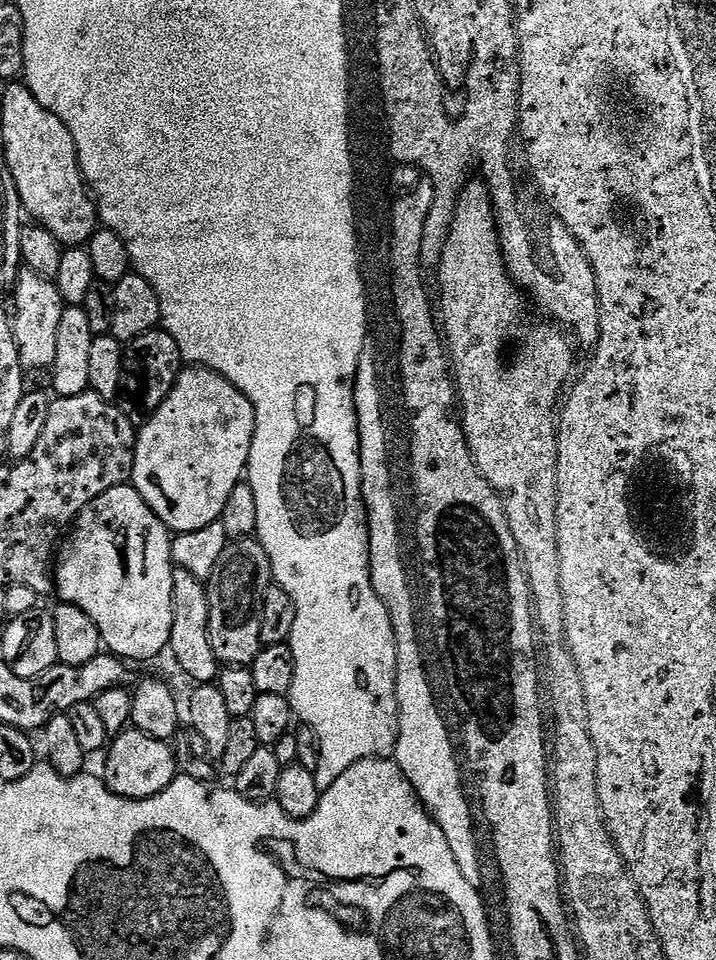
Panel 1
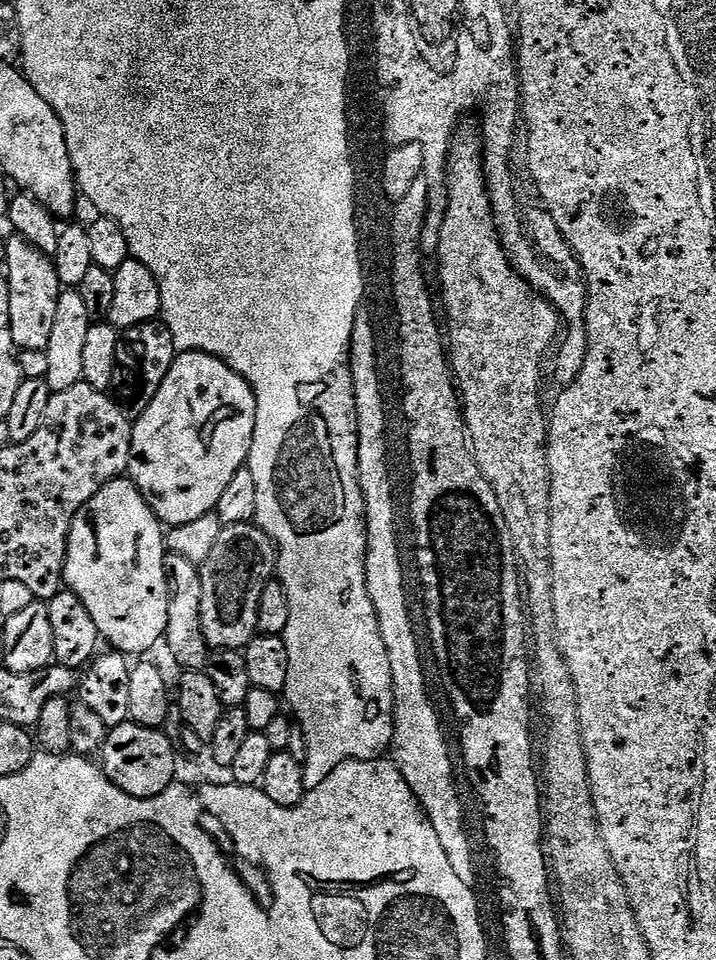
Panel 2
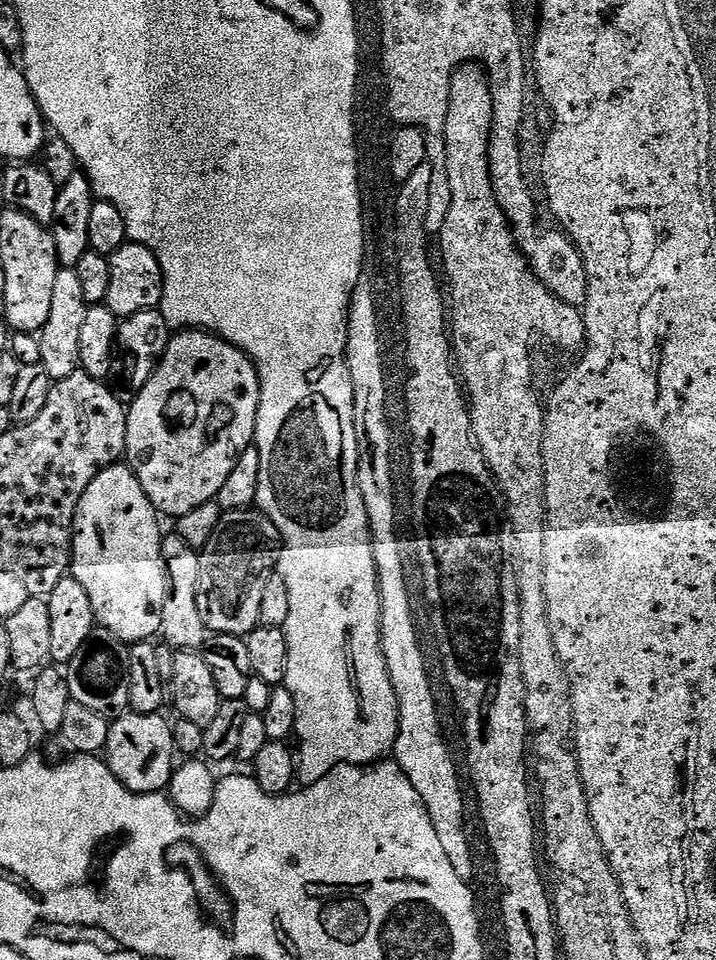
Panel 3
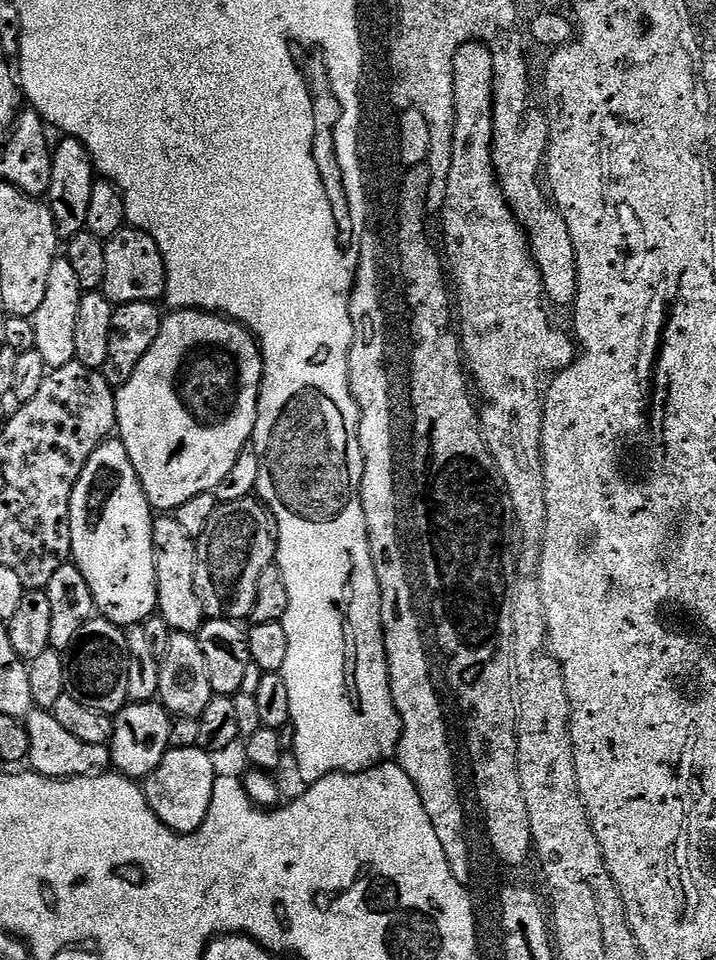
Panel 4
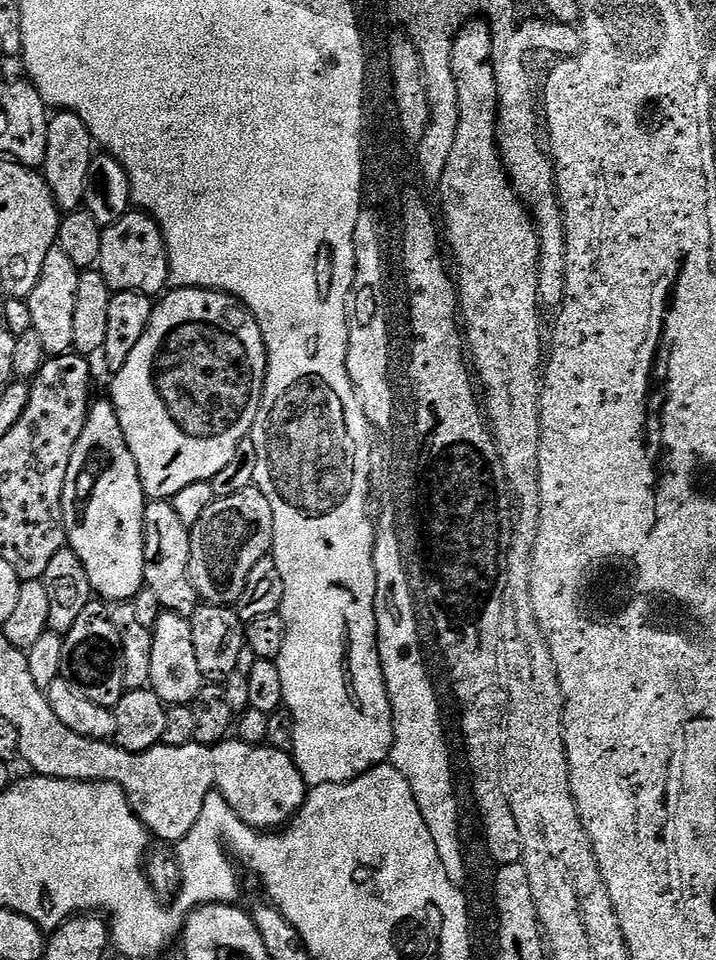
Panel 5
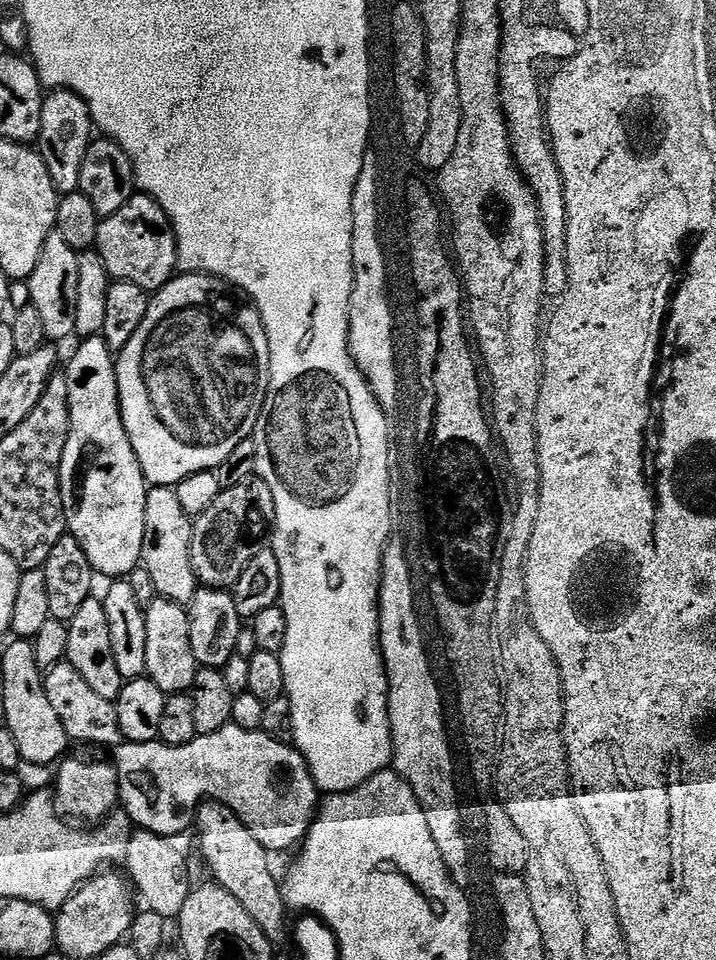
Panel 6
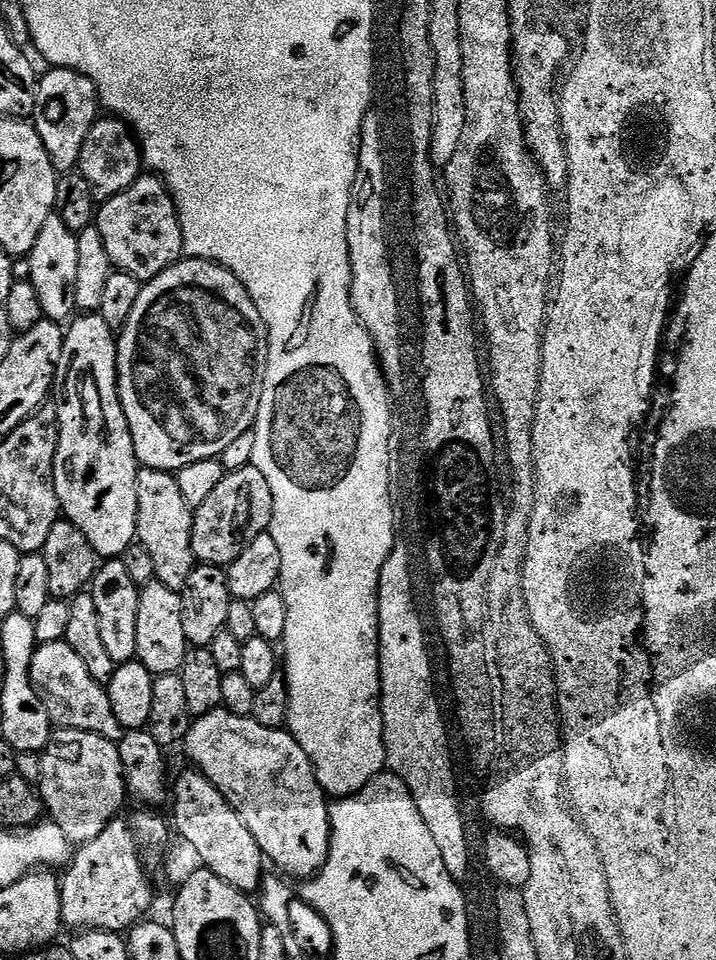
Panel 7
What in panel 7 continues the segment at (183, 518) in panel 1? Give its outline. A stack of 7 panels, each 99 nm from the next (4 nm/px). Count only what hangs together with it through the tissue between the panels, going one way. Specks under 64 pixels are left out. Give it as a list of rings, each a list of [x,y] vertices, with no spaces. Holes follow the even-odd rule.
[[[182,258],[176,264],[169,266],[162,274],[158,274],[150,281],[145,281],[141,287],[138,302],[134,302],[134,311],[130,314],[126,326],[119,331],[116,350],[116,375],[120,401],[122,410],[126,414],[126,422],[130,426],[137,461],[145,468],[175,474],[194,462],[220,458],[230,442],[235,442],[242,435],[251,432],[255,425],[264,385],[264,366],[267,362],[268,337],[264,331],[262,318],[241,280],[221,264],[216,264],[213,260]]]

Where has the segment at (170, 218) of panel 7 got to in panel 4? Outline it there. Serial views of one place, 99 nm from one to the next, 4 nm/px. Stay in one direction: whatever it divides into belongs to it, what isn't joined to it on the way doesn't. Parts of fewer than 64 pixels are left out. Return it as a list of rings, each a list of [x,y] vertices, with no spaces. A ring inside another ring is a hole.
[[[125,226],[106,241],[104,248],[106,274],[102,293],[113,306],[130,302],[156,304],[163,301],[166,290],[166,266],[162,250],[158,250],[158,242],[154,242],[150,234],[146,234],[140,228]]]

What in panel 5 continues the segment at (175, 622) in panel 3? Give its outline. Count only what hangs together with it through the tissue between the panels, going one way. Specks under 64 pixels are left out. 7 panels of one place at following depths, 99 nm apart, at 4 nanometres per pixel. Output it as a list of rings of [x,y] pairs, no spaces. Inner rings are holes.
[[[153,500],[144,506],[144,582],[147,591],[163,611],[191,617],[201,607],[200,595],[190,578],[192,534],[167,500]]]

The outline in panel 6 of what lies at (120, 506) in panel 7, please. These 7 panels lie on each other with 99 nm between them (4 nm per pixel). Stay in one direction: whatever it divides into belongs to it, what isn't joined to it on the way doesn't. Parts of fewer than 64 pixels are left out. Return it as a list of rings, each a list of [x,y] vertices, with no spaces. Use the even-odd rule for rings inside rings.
[[[103,335],[89,336],[79,341],[76,353],[68,364],[68,437],[64,457],[60,463],[60,493],[67,531],[82,546],[93,573],[108,578],[127,577],[140,564],[144,541],[144,511],[149,483],[130,446],[126,426],[120,413],[120,399],[116,385],[114,353],[109,350]]]

